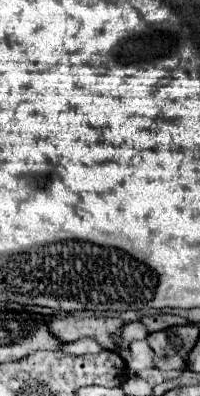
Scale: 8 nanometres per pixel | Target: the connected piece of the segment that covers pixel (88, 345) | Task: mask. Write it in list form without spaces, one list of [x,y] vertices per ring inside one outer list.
[[[77,339],[73,343],[65,343],[65,347],[61,347],[65,353],[73,353],[73,355],[85,355],[85,353],[99,353],[101,345],[93,339]]]

